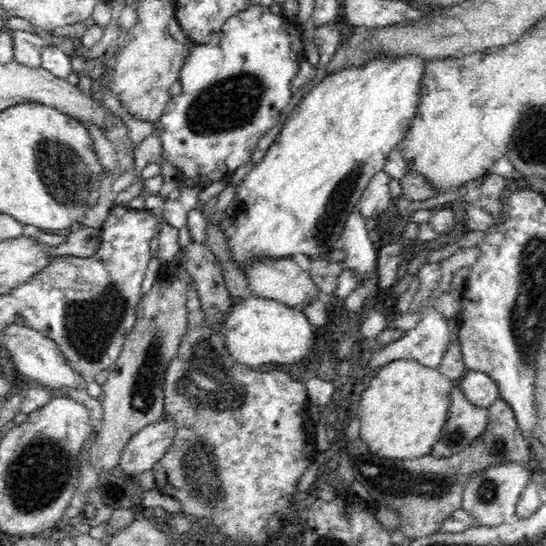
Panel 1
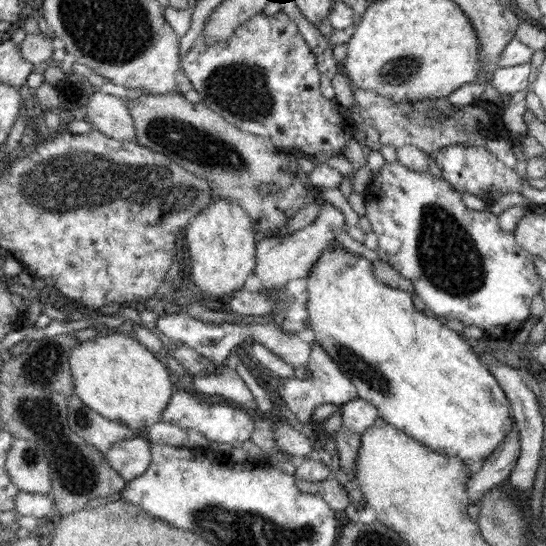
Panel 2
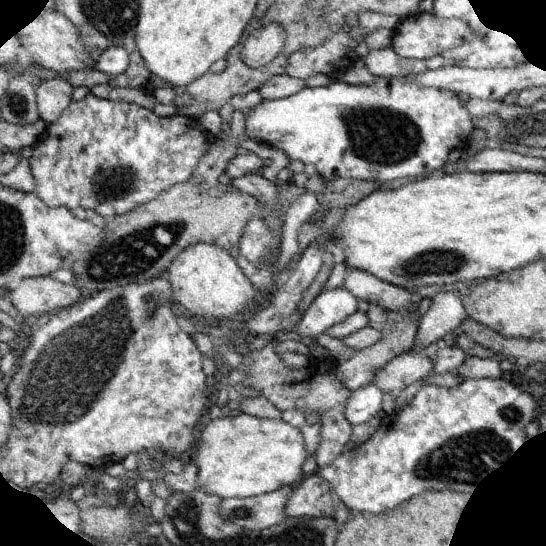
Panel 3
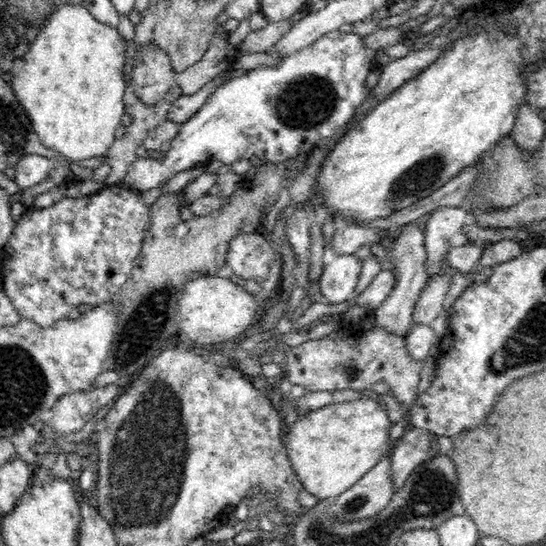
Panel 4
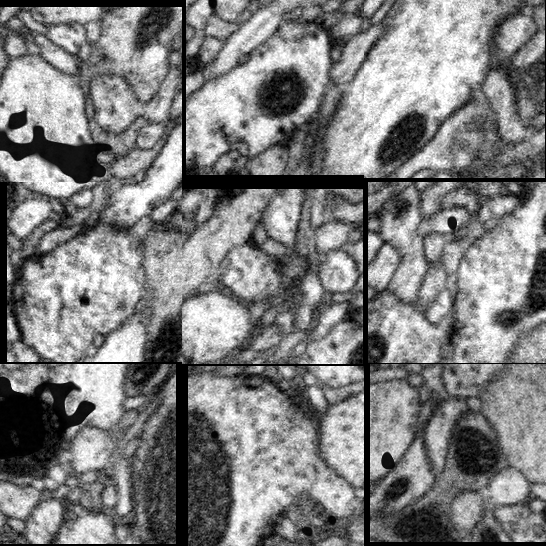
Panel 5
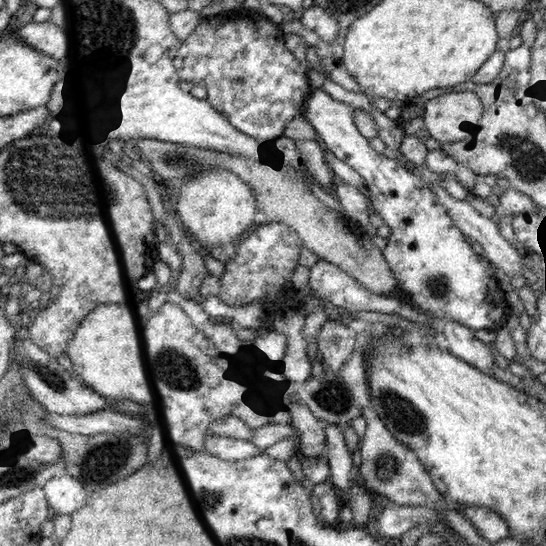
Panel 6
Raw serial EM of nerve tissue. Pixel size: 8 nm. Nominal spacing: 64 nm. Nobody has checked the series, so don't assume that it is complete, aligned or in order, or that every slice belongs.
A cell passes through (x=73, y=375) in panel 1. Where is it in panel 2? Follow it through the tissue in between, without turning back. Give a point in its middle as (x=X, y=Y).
(x=242, y=7)

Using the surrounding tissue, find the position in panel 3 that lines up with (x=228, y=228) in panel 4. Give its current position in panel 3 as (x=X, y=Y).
(x=256, y=211)

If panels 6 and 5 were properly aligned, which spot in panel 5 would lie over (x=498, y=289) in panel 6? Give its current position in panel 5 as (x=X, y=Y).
(x=290, y=36)

